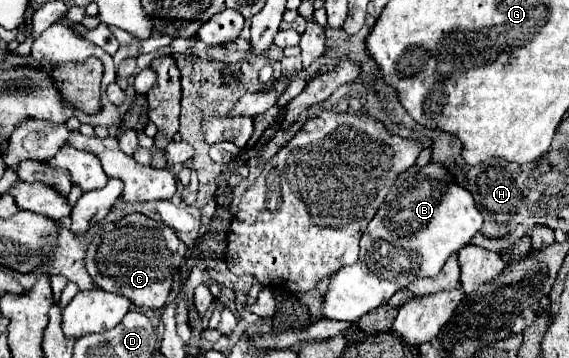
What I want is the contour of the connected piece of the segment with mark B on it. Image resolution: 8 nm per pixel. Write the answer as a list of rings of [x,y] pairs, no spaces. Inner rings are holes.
[[[440,164],[408,168],[398,176],[386,202],[370,220],[360,246],[362,260],[340,268],[332,278],[322,302],[322,316],[356,322],[370,310],[388,302],[402,286],[418,276],[436,276],[450,254],[464,248],[480,230],[482,214],[472,194],[458,186]]]

